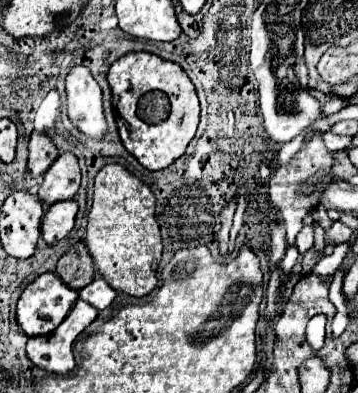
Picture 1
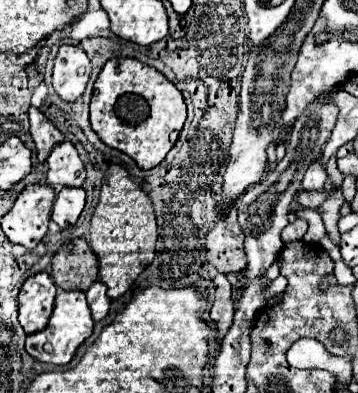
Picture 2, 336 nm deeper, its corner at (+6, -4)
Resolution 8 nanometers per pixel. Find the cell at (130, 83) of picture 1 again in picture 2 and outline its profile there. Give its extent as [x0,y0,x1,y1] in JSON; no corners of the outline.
[90,59,186,169]

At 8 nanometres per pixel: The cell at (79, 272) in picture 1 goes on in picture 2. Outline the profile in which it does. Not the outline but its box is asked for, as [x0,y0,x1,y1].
[52,239,98,291]

